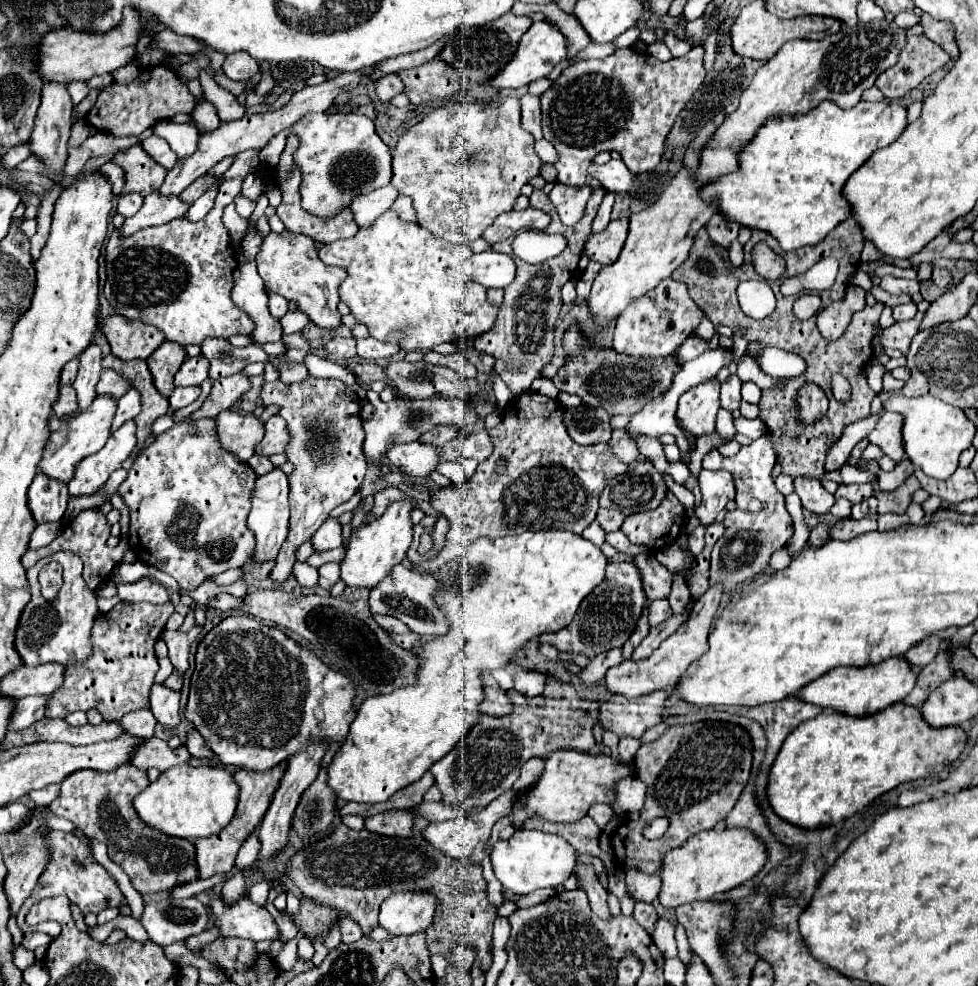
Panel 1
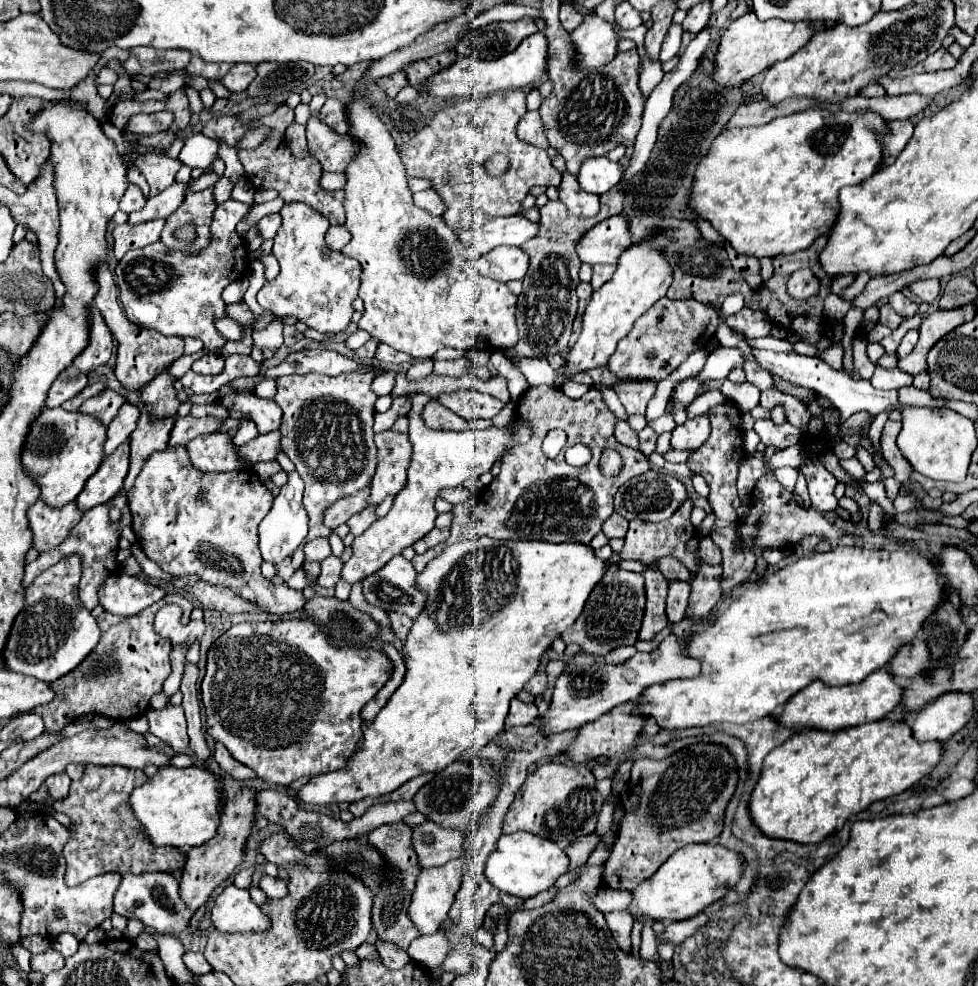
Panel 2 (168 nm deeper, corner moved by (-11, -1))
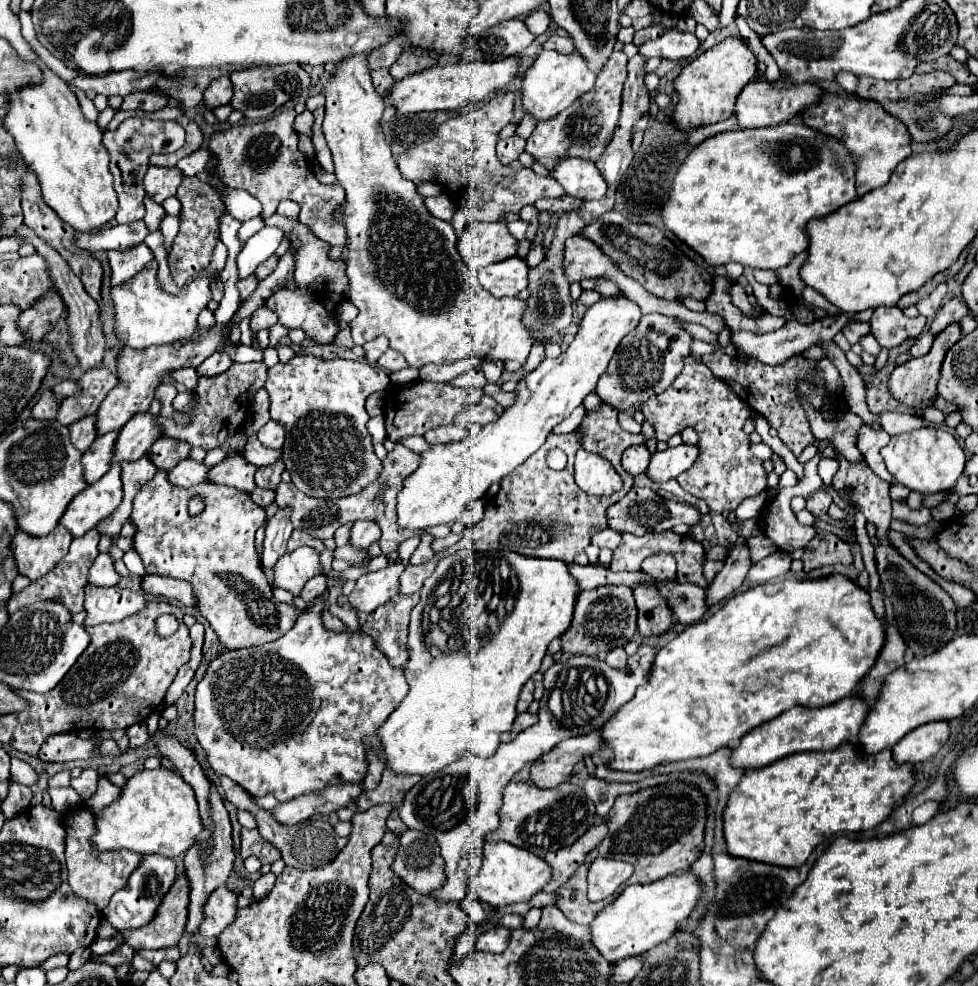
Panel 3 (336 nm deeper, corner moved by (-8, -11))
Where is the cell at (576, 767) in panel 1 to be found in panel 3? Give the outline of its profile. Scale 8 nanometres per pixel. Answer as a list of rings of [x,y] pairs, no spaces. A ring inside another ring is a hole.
[[[507,783],[503,789],[503,805],[499,809],[499,827],[485,835],[491,841],[507,841],[527,849],[533,855],[545,857],[551,851],[571,847],[589,827],[597,823],[595,805],[575,783],[561,783],[555,789],[537,789],[531,783]]]

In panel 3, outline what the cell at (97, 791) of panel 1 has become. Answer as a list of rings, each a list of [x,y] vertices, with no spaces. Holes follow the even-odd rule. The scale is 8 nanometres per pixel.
[[[77,807],[65,815],[65,829],[67,829],[65,859],[69,867],[69,885],[75,895],[79,895],[81,899],[93,903],[99,911],[103,911],[109,905],[113,893],[125,887],[141,855],[131,851],[113,851],[109,855],[101,855],[101,859],[93,859],[93,855],[89,855],[89,835],[93,835],[93,815],[85,807]]]

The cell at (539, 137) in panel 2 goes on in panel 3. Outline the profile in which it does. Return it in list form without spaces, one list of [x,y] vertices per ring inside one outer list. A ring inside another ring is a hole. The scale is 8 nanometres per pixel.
[[[515,135],[497,143],[497,159],[503,165],[509,165],[511,161],[515,161],[523,151],[525,151],[525,139]]]

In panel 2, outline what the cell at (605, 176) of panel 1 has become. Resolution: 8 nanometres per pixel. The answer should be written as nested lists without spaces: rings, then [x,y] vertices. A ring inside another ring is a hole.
[[[594,157],[590,161],[584,161],[584,165],[580,167],[578,183],[584,191],[602,195],[612,187],[616,187],[620,179],[622,179],[620,163],[614,163],[606,157]]]

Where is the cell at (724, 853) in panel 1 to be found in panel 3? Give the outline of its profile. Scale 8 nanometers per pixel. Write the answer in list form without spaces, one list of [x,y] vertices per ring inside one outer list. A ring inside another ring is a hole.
[[[683,871],[677,877],[669,875],[647,885],[629,885],[613,903],[603,907],[589,925],[591,943],[609,965],[615,965],[627,957],[641,955],[649,951],[649,947],[655,947],[657,943],[669,939],[669,935],[677,933],[679,921],[689,917],[699,897],[701,883],[689,871]]]

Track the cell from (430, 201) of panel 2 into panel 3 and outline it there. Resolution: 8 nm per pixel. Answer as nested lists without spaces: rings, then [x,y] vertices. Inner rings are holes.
[[[441,193],[437,197],[427,197],[425,205],[431,211],[431,215],[435,215],[437,219],[443,219],[443,221],[451,221],[451,217],[455,213],[455,203],[445,193]]]

